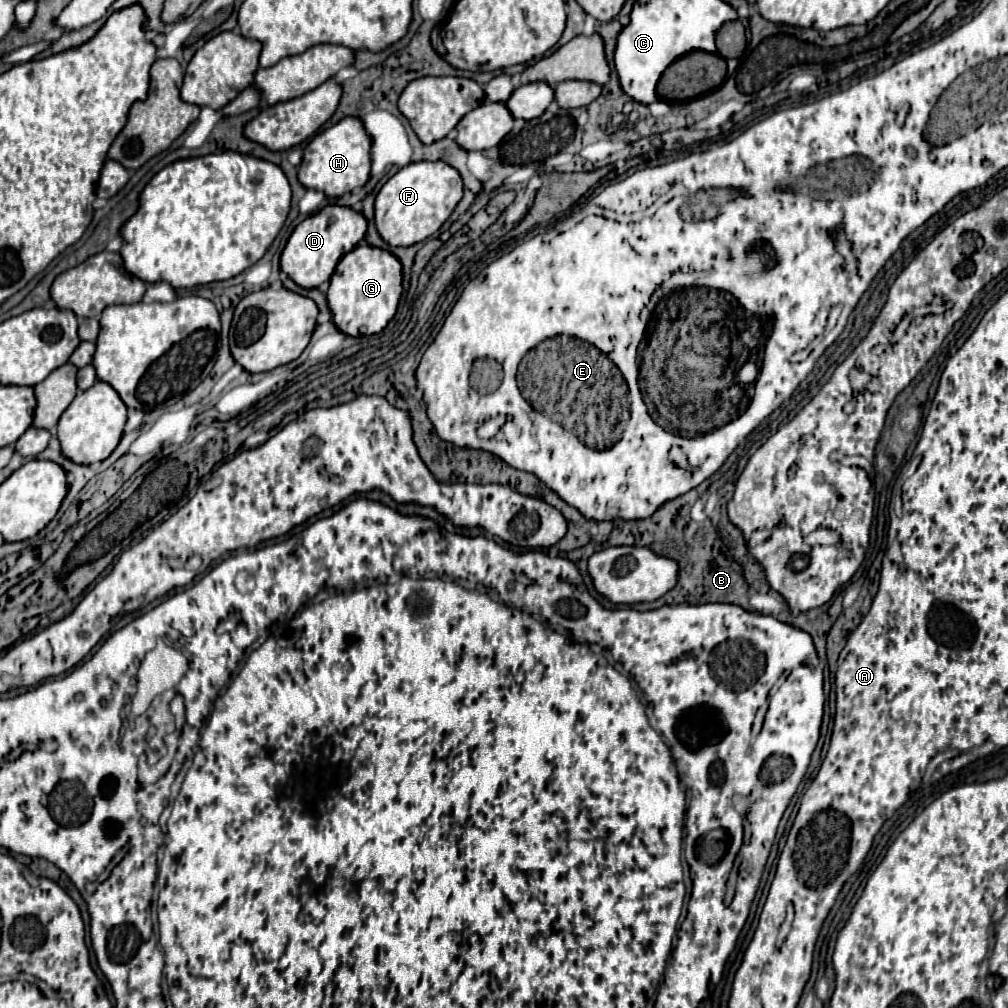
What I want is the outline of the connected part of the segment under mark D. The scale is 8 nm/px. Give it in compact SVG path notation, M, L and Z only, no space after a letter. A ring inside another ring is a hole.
M326 206L296 226L282 252L282 270L302 288L326 286L342 256L364 240L366 230L368 222L360 212L354 212L348 206Z

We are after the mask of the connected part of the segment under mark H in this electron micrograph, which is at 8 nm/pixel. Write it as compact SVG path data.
M346 116L332 128L318 132L304 148L302 164L298 166L298 180L312 190L322 190L328 198L340 198L354 188L364 186L370 180L370 148L372 138L364 130L364 124L356 116Z

